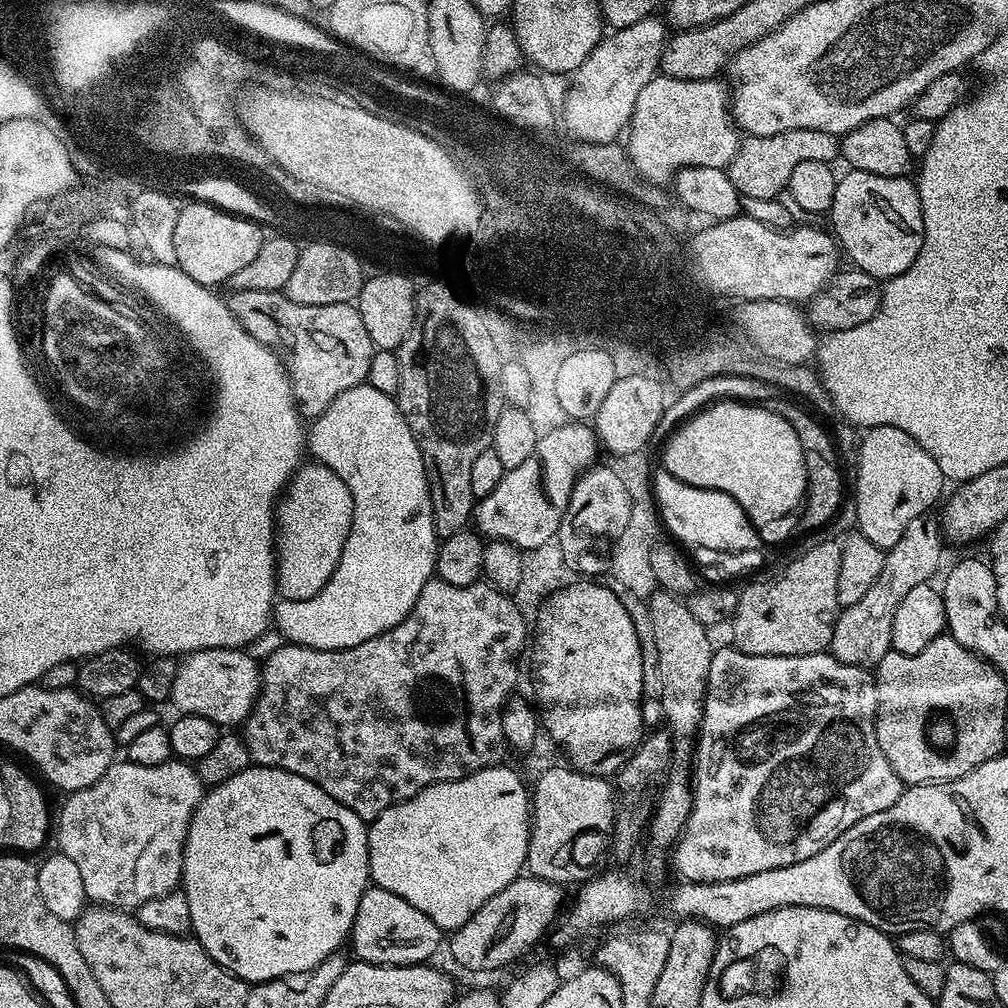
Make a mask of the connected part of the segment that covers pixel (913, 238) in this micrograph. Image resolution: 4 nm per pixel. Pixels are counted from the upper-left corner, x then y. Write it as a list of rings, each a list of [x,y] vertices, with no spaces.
[[[848,170],[837,179],[830,231],[843,255],[881,282],[902,274],[918,258],[924,241],[920,195],[908,176],[883,176]]]

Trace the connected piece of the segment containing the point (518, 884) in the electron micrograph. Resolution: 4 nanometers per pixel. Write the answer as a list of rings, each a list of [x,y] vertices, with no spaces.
[[[521,874],[514,882],[510,882],[510,886],[506,886],[498,894],[494,894],[494,898],[487,900],[463,926],[455,929],[451,933],[452,941],[449,944],[447,941],[446,948],[452,951],[453,958],[462,967],[469,968],[472,972],[492,972],[495,968],[504,968],[507,964],[514,963],[519,956],[526,955],[544,935],[544,939],[549,935],[550,929],[557,923],[565,907],[564,891],[561,885],[553,884],[551,879]]]

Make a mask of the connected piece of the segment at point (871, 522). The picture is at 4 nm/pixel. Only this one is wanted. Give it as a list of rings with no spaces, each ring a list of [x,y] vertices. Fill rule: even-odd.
[[[883,424],[867,429],[860,437],[860,450],[854,459],[854,466],[859,535],[870,538],[874,546],[885,550],[902,538],[902,530],[906,530],[914,518],[925,515],[932,507],[935,509],[945,495],[946,477],[942,470],[938,470],[938,462],[926,454],[926,450],[922,450],[922,446],[918,446],[906,430],[898,430],[894,426]]]

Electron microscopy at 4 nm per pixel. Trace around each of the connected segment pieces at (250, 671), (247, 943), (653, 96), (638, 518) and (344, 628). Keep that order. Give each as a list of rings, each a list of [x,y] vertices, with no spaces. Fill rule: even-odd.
[[[211,648],[210,650],[198,650],[197,652],[189,652],[179,661],[176,669],[176,677],[174,678],[174,690],[172,691],[172,699],[170,701],[171,707],[174,706],[177,709],[177,713],[186,716],[197,716],[198,718],[210,718],[210,722],[221,726],[227,726],[227,724],[236,724],[236,726],[243,725],[247,720],[250,713],[252,713],[252,707],[256,704],[256,696],[260,692],[260,664],[258,660],[255,660],[252,656],[247,656],[247,651],[238,648]]]
[[[250,766],[242,770],[242,774],[234,774],[234,778],[226,778],[226,782],[211,785],[205,791],[196,808],[188,827],[184,843],[184,875],[182,890],[186,894],[186,902],[190,902],[190,918],[195,939],[226,970],[230,970],[238,978],[247,980],[249,985],[265,984],[279,976],[289,976],[295,972],[305,972],[327,956],[345,947],[352,934],[354,914],[358,914],[358,898],[370,887],[368,875],[368,824],[354,810],[342,806],[322,786],[314,786],[306,778],[298,774],[290,774],[281,768],[262,768]]]
[[[657,74],[642,86],[626,132],[627,156],[641,180],[664,186],[685,166],[727,169],[741,137],[730,111],[729,89],[718,81],[679,80]]]
[[[641,450],[634,454],[615,457],[614,460],[614,470],[618,474],[618,478],[622,478],[622,486],[626,486],[626,494],[630,494],[632,509],[630,510],[630,522],[626,526],[626,530],[622,530],[622,534],[615,537],[613,544],[616,545],[612,548],[612,560],[610,556],[610,572],[612,568],[613,578],[616,579],[630,595],[641,596],[641,598],[651,596],[658,588],[656,579],[654,578],[654,570],[650,570],[650,554],[654,547],[652,531],[655,530],[656,526],[658,528],[658,512],[654,507],[653,485],[650,483],[653,479],[654,468],[648,465],[648,454],[647,451]]]
[[[367,382],[359,384],[356,388],[346,390],[330,402],[330,406],[320,416],[311,421],[306,432],[306,448],[309,453],[313,452],[315,459],[324,464],[334,474],[342,478],[353,495],[353,524],[346,538],[345,548],[342,550],[341,560],[328,582],[310,597],[309,600],[294,601],[281,599],[274,608],[274,628],[277,628],[285,637],[285,641],[299,644],[301,648],[317,648],[318,650],[338,650],[339,648],[353,648],[370,638],[374,638],[383,632],[391,632],[394,626],[398,626],[410,614],[414,602],[418,602],[418,594],[422,594],[422,586],[433,579],[436,570],[436,549],[438,537],[434,528],[434,514],[431,508],[431,486],[428,480],[426,466],[423,464],[422,454],[419,452],[418,442],[411,433],[410,426],[404,420],[400,407],[396,405],[393,397],[382,394],[382,390],[374,390]]]

